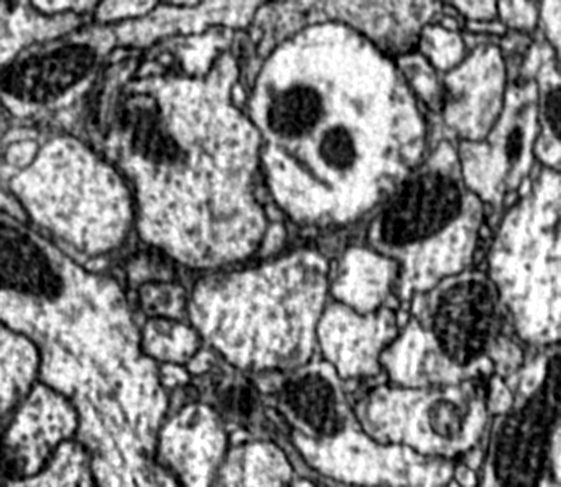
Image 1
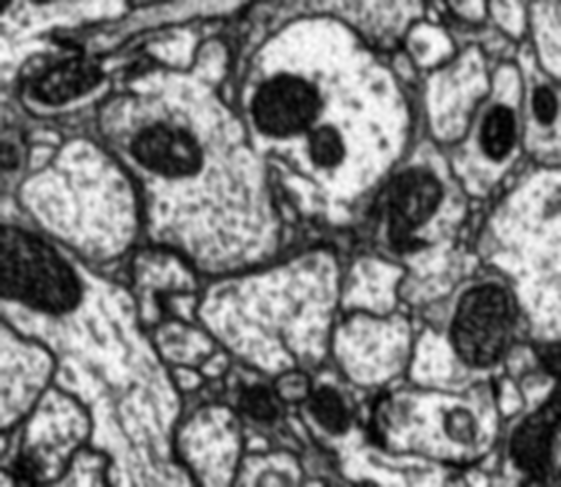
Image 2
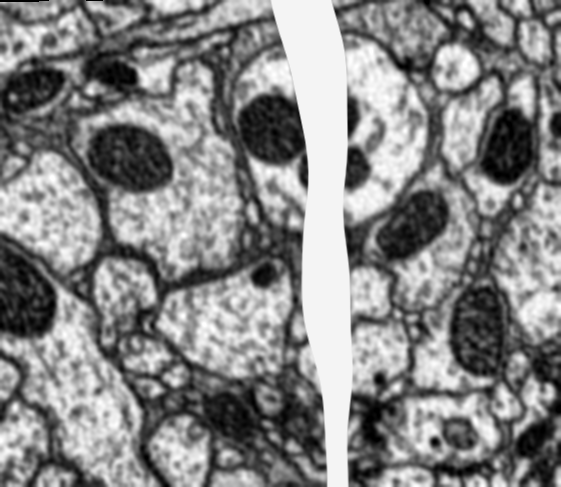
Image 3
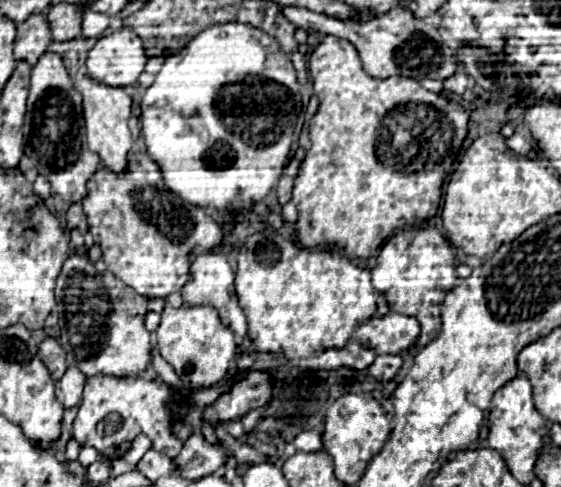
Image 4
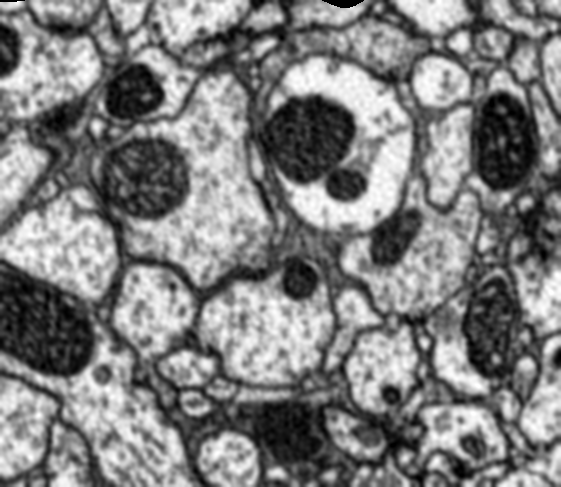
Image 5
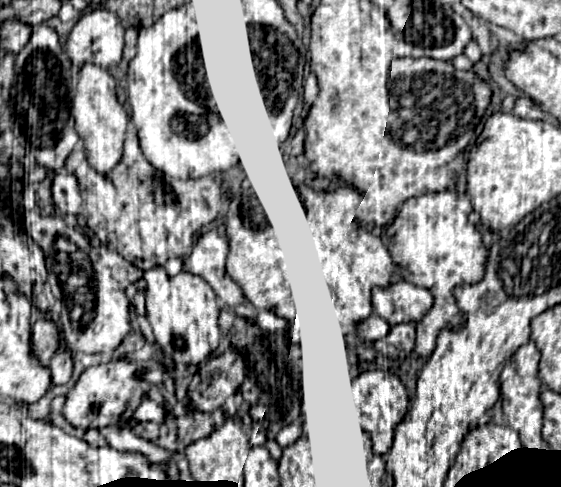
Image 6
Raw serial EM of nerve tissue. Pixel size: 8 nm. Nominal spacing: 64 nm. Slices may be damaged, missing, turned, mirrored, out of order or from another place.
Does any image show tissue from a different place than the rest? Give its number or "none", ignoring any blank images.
none

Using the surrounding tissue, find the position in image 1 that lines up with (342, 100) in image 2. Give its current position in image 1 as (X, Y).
(355, 106)

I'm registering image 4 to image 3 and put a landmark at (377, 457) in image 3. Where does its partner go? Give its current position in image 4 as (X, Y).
(187, 443)

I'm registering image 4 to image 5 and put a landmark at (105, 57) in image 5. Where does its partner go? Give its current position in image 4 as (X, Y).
(448, 14)

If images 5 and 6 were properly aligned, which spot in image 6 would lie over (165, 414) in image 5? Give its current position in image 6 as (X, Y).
(430, 350)

